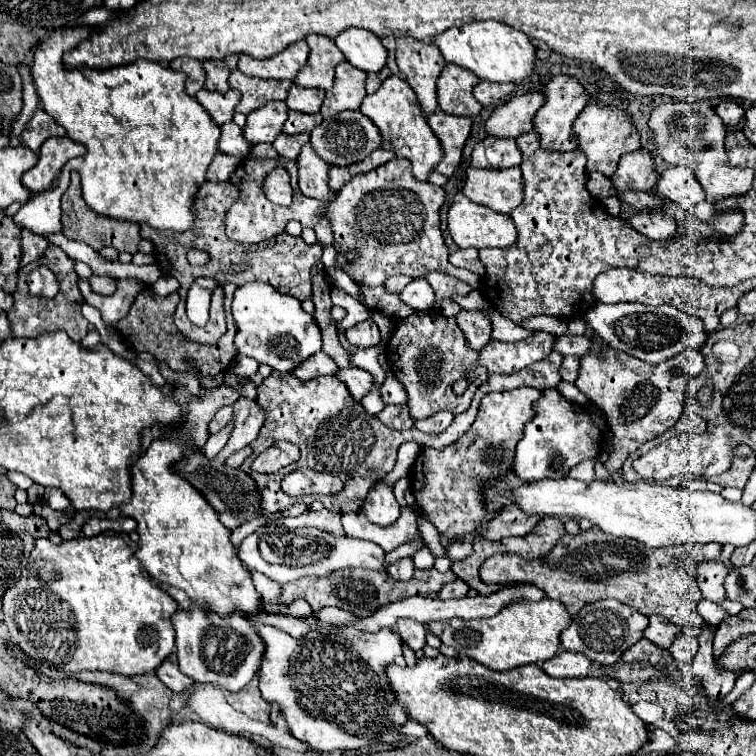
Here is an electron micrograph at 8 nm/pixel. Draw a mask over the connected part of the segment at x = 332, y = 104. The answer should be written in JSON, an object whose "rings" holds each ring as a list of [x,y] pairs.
{"rings":[[[347,61],[339,63],[335,71],[337,71],[335,87],[327,91],[321,107],[324,119],[329,119],[345,109],[357,109],[365,97],[367,73],[359,71],[357,67],[351,67],[351,63]]]}

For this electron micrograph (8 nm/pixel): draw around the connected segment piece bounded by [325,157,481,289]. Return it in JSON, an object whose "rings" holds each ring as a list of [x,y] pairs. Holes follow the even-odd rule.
{"rings":[[[391,159],[371,173],[355,175],[345,183],[333,201],[329,201],[325,217],[331,223],[337,249],[337,265],[357,283],[367,287],[383,285],[391,275],[425,277],[429,271],[441,271],[479,289],[481,277],[471,271],[457,269],[447,261],[447,247],[441,235],[439,207],[443,205],[443,187],[421,183],[411,175],[407,159]],[[357,251],[355,261],[347,261],[347,253]]]}

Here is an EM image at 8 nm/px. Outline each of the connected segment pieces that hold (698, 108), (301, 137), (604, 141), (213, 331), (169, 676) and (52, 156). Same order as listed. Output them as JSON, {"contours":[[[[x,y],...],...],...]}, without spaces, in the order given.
{"contours":[[[[707,101],[699,103],[665,103],[651,113],[649,121],[657,155],[669,165],[687,165],[705,191],[705,201],[715,203],[727,197],[741,197],[753,185],[749,169],[729,167],[725,153],[725,125]]],[[[279,133],[277,139],[273,141],[273,147],[283,159],[297,159],[301,145],[307,143],[307,141],[309,141],[309,133],[299,133],[299,135]]],[[[595,103],[587,105],[573,123],[573,131],[577,137],[577,149],[587,157],[587,171],[599,171],[605,177],[615,173],[621,155],[641,149],[637,129],[633,127],[631,119],[623,111],[617,111],[613,107],[599,107]]],[[[213,293],[211,297],[211,317],[205,323],[205,327],[197,327],[191,321],[187,321],[187,339],[201,343],[201,345],[213,345],[219,341],[219,337],[225,333],[225,317],[223,317],[223,293]]],[[[171,653],[171,655],[157,667],[155,675],[157,675],[171,691],[175,691],[175,693],[181,693],[181,691],[193,687],[193,681],[179,671],[179,667],[177,667],[177,655],[175,655],[175,653]]],[[[51,137],[43,143],[39,151],[39,161],[27,173],[23,173],[23,187],[31,191],[31,195],[39,195],[53,187],[63,165],[79,155],[85,155],[85,147],[73,143],[69,137]]]]}

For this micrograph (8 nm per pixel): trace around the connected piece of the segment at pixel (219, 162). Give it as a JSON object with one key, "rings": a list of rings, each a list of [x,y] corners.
{"rings":[[[218,152],[208,168],[206,179],[213,182],[228,181],[239,165],[239,159]]]}

